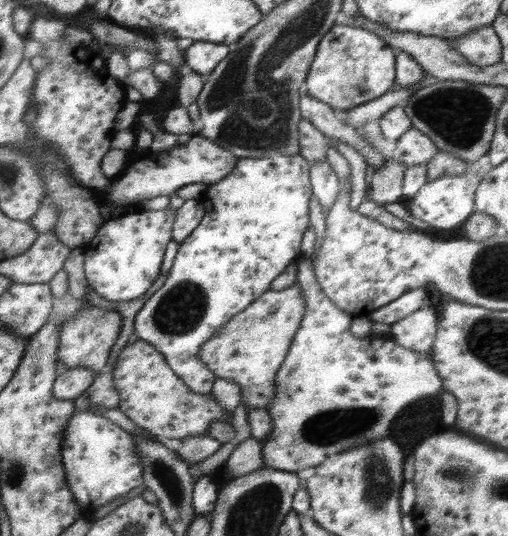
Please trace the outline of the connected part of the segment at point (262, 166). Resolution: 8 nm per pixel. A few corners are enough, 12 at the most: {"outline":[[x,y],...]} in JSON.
{"outline":[[241,158],[175,190],[205,216],[134,331],[193,391],[225,323],[311,227],[310,164]]}

